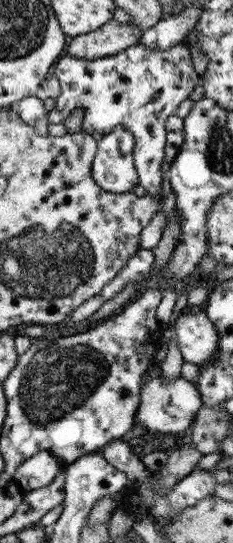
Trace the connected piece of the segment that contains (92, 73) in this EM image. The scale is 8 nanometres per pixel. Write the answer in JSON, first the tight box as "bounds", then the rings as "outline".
{"bounds":[47,41,200,250],"outline":[[[183,41],[170,50],[150,50],[138,43],[96,60],[65,55],[57,60],[52,75],[58,78],[61,93],[47,114],[50,125],[64,123],[66,118],[70,118],[72,110],[82,108],[82,128],[86,133],[105,135],[114,127],[124,125],[134,135],[133,160],[139,174],[139,185],[145,188],[147,196],[160,202],[150,223],[141,233],[140,247],[151,250],[160,242],[167,225],[162,190],[165,124],[167,118],[175,114],[178,105],[190,96],[194,86],[200,83],[200,77],[192,65],[189,46]]]}

